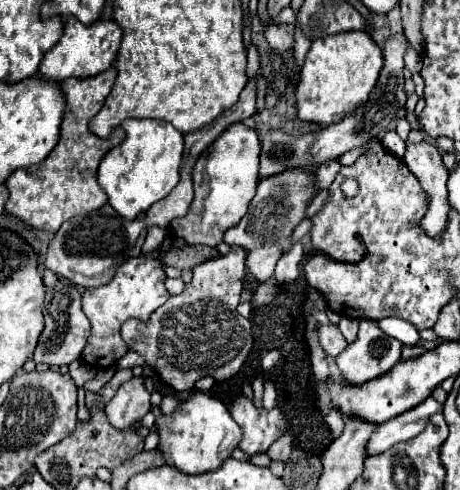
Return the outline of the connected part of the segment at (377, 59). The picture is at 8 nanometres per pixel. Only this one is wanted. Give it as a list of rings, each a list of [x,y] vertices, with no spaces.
[[[365,29],[327,35],[313,41],[297,83],[299,117],[319,125],[339,123],[345,115],[367,103],[369,93],[379,79],[383,61],[383,51]]]

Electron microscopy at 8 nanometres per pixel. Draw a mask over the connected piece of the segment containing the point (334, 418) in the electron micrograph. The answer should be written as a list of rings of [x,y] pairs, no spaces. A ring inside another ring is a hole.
[[[333,408],[325,417],[325,422],[329,429],[331,429],[332,441],[337,439],[343,432],[345,426],[346,416],[343,415],[338,409]]]

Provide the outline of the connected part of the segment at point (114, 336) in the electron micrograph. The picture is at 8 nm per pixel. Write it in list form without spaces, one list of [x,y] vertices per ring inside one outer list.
[[[147,255],[127,259],[107,285],[85,289],[83,293],[83,313],[91,321],[91,335],[87,339],[81,359],[93,367],[115,365],[129,351],[129,347],[121,339],[121,325],[131,317],[149,319],[149,315],[167,299],[169,293],[165,289],[165,271],[159,259]]]

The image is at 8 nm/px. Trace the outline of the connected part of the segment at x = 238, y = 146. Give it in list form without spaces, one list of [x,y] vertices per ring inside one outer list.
[[[243,123],[229,127],[221,139],[197,159],[197,165],[193,167],[195,199],[185,217],[171,221],[171,231],[187,245],[223,243],[223,233],[241,221],[255,195],[259,183],[259,151],[261,143],[255,129],[249,129]]]

